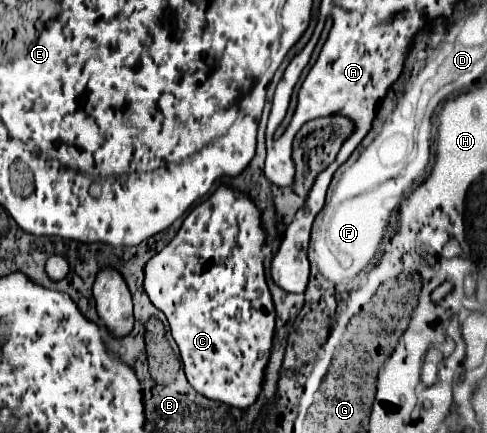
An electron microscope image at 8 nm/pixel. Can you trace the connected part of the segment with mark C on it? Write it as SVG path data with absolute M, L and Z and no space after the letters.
M220 187L192 209L176 237L144 265L144 291L168 319L190 385L200 395L238 409L252 405L262 391L264 367L274 337L274 305L264 279L262 245L264 231L256 205L240 191Z

